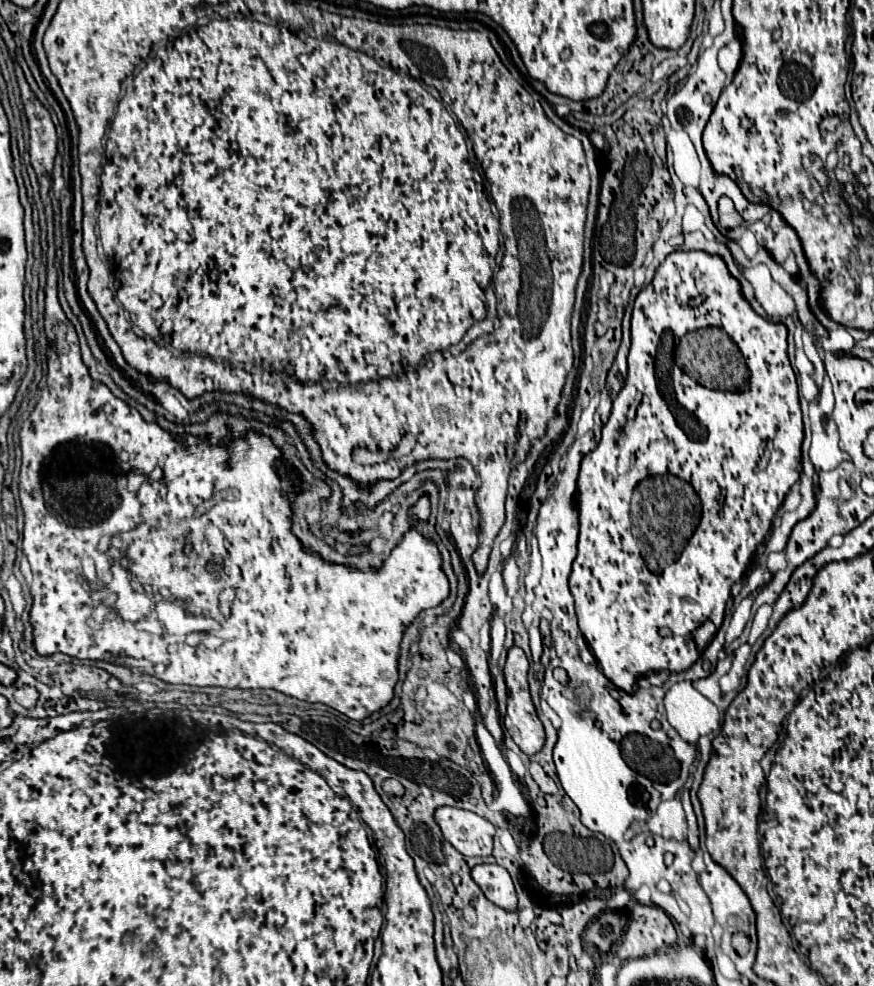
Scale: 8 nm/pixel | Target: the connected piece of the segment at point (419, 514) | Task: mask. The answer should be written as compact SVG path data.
M419 498L417 504L411 508L411 514L413 514L415 520L427 520L429 518L429 500Z

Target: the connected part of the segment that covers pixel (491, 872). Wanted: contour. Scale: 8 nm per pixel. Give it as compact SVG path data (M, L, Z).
M477 864L471 870L473 882L483 890L483 894L497 906L505 910L517 908L517 896L509 872L499 864Z

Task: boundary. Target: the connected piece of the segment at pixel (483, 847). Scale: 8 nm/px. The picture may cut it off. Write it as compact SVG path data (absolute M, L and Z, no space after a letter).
M441 806L435 810L445 840L463 856L489 856L493 850L495 828L489 820L461 808Z

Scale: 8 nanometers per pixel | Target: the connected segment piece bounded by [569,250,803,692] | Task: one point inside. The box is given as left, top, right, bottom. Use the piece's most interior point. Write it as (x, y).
(741, 455)

